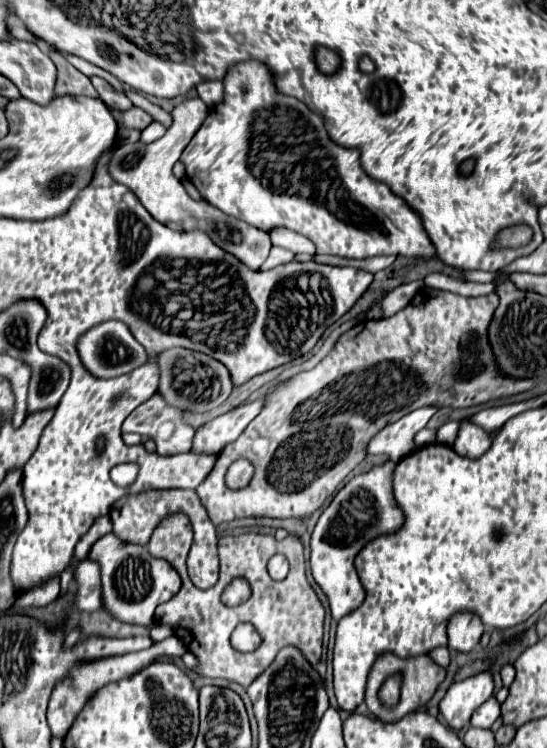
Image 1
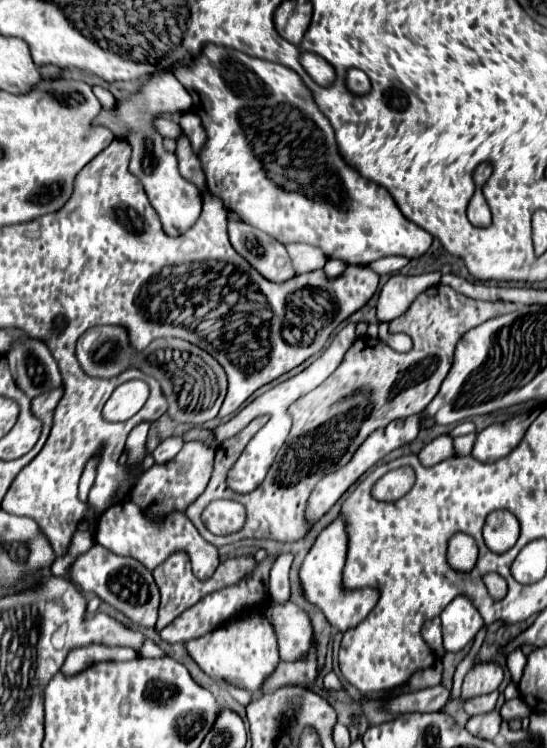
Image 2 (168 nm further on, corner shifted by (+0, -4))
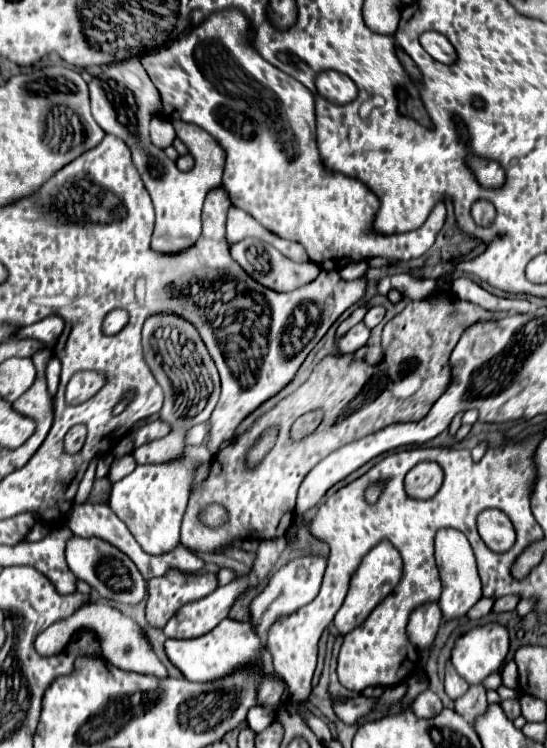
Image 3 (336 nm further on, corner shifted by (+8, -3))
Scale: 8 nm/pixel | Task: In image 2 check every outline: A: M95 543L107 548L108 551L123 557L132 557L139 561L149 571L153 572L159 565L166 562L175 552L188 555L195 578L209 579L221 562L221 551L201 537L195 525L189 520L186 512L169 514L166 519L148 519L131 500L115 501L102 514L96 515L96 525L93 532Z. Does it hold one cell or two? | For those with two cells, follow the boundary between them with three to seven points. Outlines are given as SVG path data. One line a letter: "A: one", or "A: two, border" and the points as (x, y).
A: one

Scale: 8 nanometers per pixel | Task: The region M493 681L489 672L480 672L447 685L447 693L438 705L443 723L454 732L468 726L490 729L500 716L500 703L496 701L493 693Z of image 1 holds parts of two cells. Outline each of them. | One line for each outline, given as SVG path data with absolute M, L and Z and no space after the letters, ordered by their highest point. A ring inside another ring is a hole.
M480 672L447 685L447 693L438 705L443 723L454 732L470 726L476 709L494 696L493 681L489 672Z
M492 696L473 713L470 719L470 726L480 729L490 729L499 716L500 703L496 701L495 696Z

